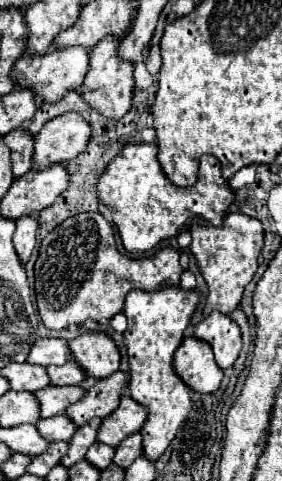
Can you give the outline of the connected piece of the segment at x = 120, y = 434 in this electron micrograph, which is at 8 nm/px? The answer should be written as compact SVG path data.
M124 392L120 406L108 418L102 420L98 440L110 446L118 446L126 436L138 432L144 422L146 422L146 408L142 408L142 404L134 402L134 398L130 398L128 392Z

